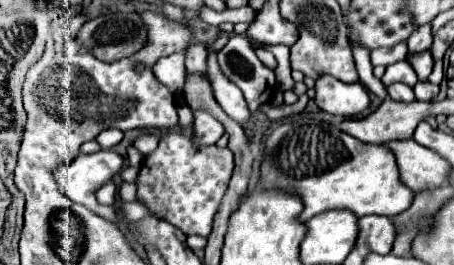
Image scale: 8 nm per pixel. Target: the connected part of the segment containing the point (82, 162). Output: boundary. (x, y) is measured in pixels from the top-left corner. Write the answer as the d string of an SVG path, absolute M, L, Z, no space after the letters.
M110 149L90 155L78 155L66 167L60 167L54 177L60 191L74 203L94 211L96 191L122 169L122 157Z

